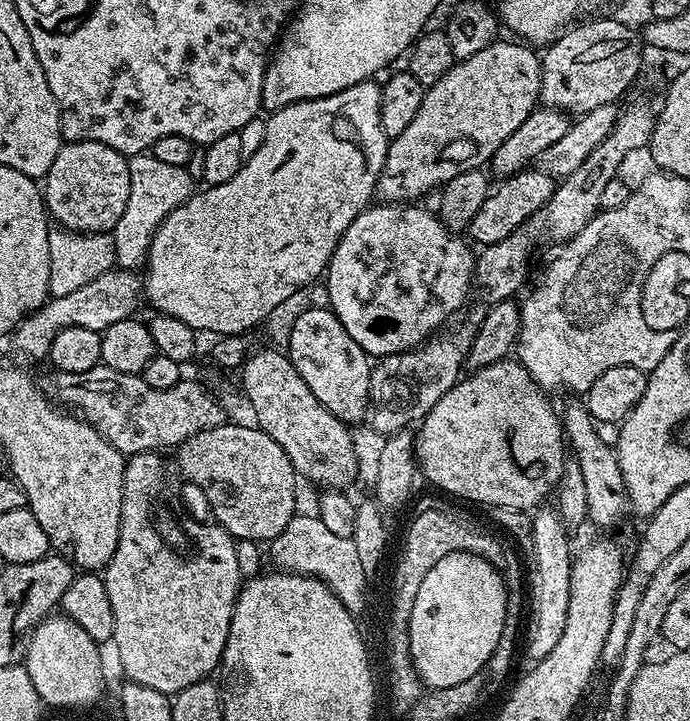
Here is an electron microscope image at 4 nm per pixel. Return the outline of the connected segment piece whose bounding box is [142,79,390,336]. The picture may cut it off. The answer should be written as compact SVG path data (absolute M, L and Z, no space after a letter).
M375 79L363 80L340 93L330 94L328 97L318 97L313 100L296 101L273 111L264 124L264 137L256 149L251 149L244 165L230 178L230 182L222 182L205 187L205 192L193 191L188 201L166 214L166 218L153 234L148 247L148 259L142 272L142 292L150 303L156 307L155 311L161 316L178 318L178 322L186 322L197 333L216 332L220 336L235 336L247 333L247 328L260 324L275 308L280 308L299 288L307 286L311 280L316 280L328 271L328 263L350 222L358 218L365 208L373 203L377 195L376 183L384 169L388 157L390 138L382 130L380 121L380 84Z

